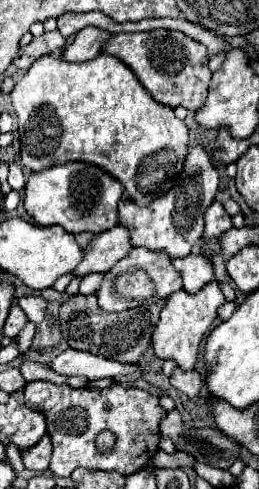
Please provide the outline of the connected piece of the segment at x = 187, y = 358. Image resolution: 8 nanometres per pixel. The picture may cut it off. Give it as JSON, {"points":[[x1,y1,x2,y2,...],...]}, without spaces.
{"points":[[211,281,209,285,205,285,199,293,189,295,185,291,177,291,171,293,165,307,161,309,161,317,159,323,153,331,153,353,159,359,171,359,177,363,177,367,181,367,183,371,193,369,195,361,197,361,197,353,199,353,199,343,205,335,205,331,211,327,211,323,217,317,217,309,219,305,225,303,225,297,219,289,217,281]]}

